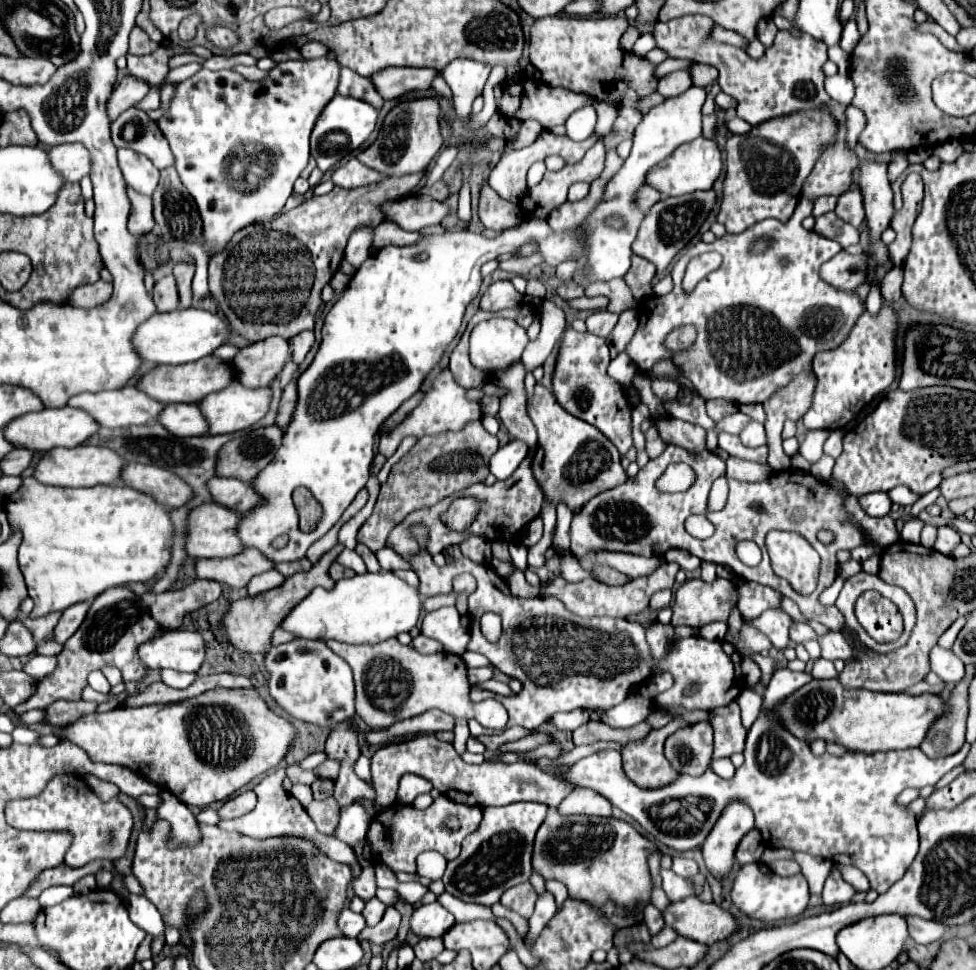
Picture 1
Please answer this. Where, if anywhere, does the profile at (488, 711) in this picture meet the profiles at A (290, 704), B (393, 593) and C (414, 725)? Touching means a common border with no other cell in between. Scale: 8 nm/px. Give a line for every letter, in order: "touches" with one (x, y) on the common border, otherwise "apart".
A: touches (351, 671)
B: touches (360, 644)
C: touches (421, 714)

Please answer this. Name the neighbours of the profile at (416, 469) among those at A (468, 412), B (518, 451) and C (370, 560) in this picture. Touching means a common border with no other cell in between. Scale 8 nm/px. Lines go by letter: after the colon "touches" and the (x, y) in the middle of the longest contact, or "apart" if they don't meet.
A: touches (450, 430)
B: touches (490, 459)
C: touches (367, 547)

